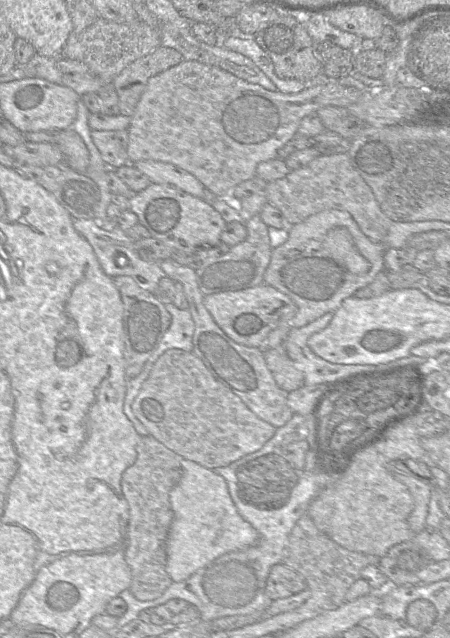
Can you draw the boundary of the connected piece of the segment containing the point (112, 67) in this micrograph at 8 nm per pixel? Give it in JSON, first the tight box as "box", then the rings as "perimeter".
{"box":[62,18,161,83],"perimeter":[[[98,18],[81,32],[72,32],[62,50],[62,58],[76,60],[86,64],[89,70],[103,80],[112,83],[121,71],[161,46],[160,34],[143,21],[118,24]]]}

